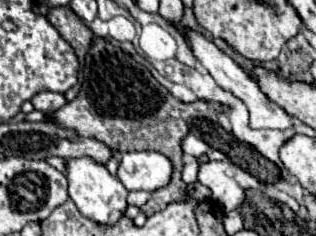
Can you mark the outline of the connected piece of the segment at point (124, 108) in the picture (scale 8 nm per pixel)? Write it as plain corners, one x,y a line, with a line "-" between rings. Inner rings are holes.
94,37
88,57
86,57
86,71
88,73
88,87
80,91
80,95
66,103
64,107
50,113
50,121
54,121
58,127
68,127
76,131
78,135
100,139
106,147
112,147
112,151
134,151
134,149
150,149
166,155
172,161
172,179
168,187
156,189
152,197
142,205
142,211
148,215
154,215
154,211
164,209
168,205
168,199
184,199
186,195
186,183
180,179
182,171
182,147
180,141
188,133
190,119
210,119
216,121
216,113
222,111
220,105
208,103
208,101
196,101
196,103
180,103
176,101
154,77
152,73
136,63
128,53
124,53
120,47
114,47
104,37
-
108,63
116,63
116,73
108,71

